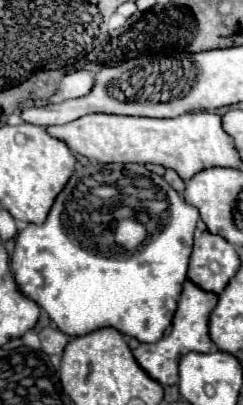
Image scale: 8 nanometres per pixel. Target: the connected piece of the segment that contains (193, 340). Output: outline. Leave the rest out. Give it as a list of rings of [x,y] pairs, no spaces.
[[[185,281],[183,285],[183,293],[181,293],[181,299],[179,299],[179,305],[177,305],[177,311],[175,311],[175,319],[173,319],[173,331],[169,335],[165,335],[163,339],[159,339],[157,343],[141,343],[133,355],[137,359],[137,363],[153,377],[157,379],[161,385],[175,385],[179,381],[179,375],[177,375],[177,365],[179,365],[179,359],[189,353],[189,351],[197,351],[197,353],[209,353],[209,351],[215,351],[215,345],[209,337],[209,329],[207,329],[207,323],[209,323],[209,315],[213,311],[213,307],[217,305],[217,295],[215,293],[209,293],[209,291],[203,291],[199,289],[193,281]]]

